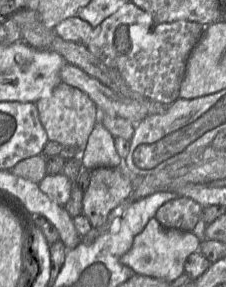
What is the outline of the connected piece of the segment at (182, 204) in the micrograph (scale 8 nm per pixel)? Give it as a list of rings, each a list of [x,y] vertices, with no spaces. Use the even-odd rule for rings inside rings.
[[[179,196],[164,203],[154,218],[165,228],[192,232],[200,222],[202,208],[197,202]]]

